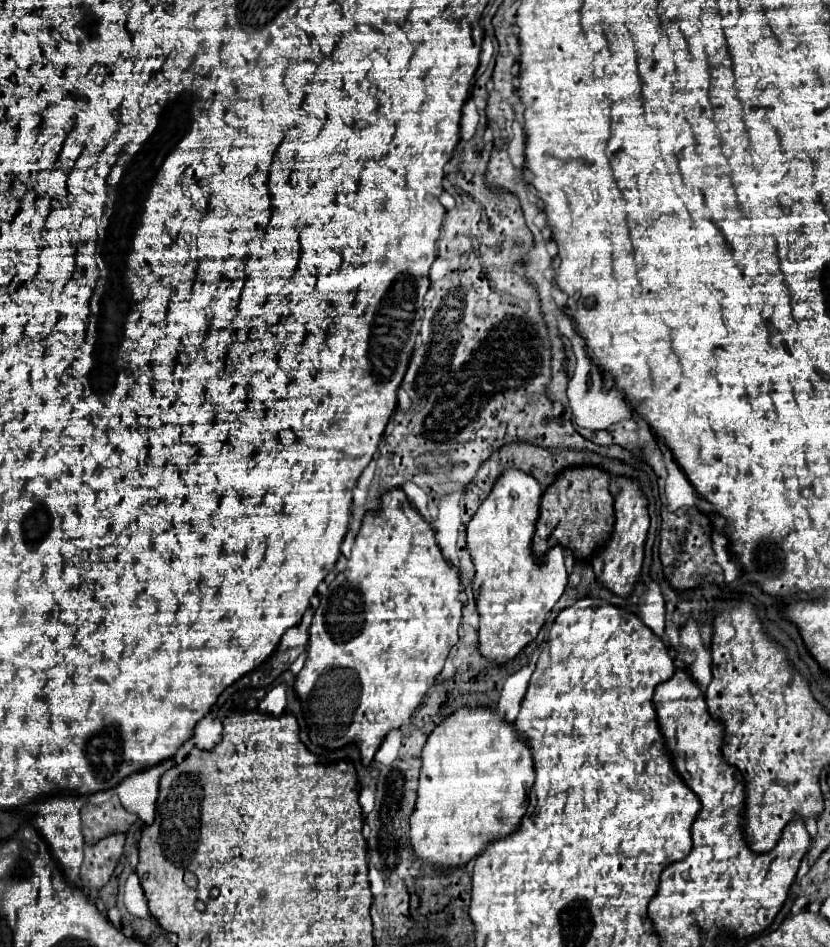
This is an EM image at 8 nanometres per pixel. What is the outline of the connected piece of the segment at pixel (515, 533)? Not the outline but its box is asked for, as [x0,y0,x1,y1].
[467,468,567,666]

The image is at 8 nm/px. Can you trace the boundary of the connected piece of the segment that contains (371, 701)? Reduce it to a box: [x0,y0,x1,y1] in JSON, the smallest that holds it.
[295,488,461,768]

